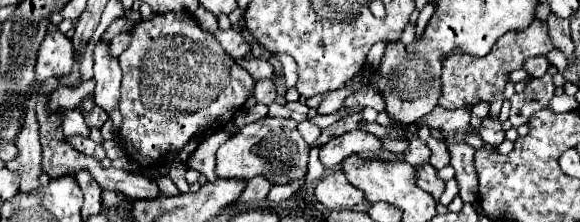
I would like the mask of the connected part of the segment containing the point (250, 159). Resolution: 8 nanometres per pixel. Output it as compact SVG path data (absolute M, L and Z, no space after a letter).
M265 117L245 125L217 149L215 173L219 177L241 177L241 179L267 175L273 183L279 185L285 185L291 179L301 179L307 173L309 145L303 141L303 137L293 125L297 125L293 119L281 121L273 117Z

